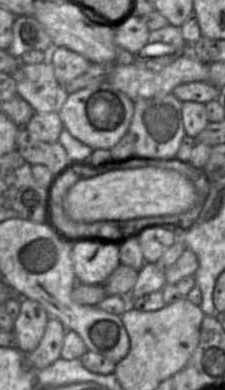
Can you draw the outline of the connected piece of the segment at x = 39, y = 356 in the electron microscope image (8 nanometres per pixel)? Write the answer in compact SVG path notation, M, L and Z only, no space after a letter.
M49 317L44 335L37 348L25 354L25 363L30 368L43 369L60 358L66 329L54 317Z

